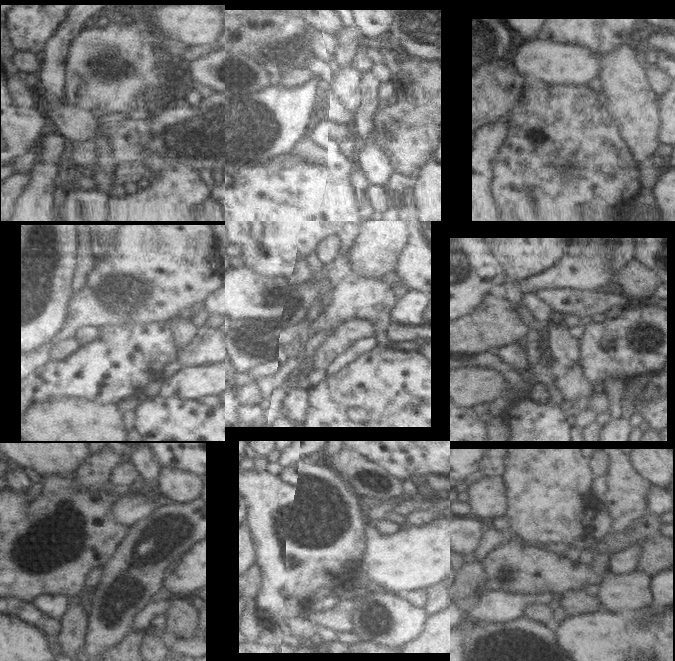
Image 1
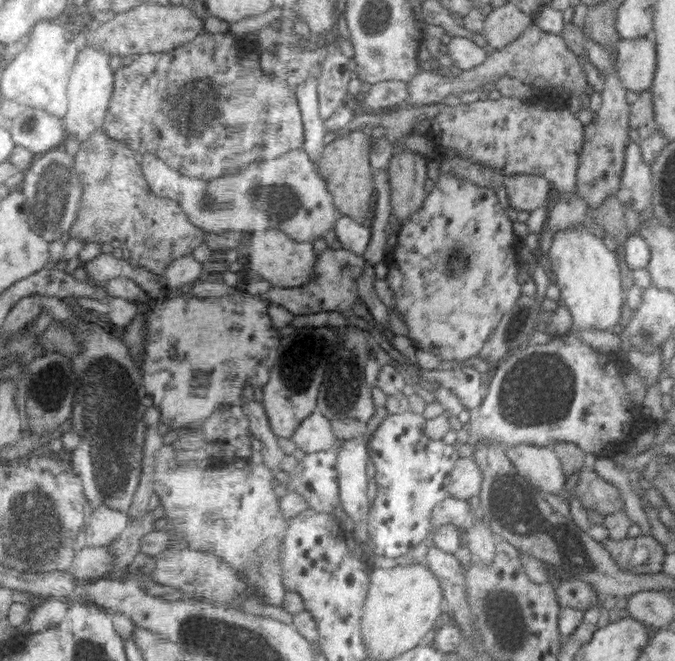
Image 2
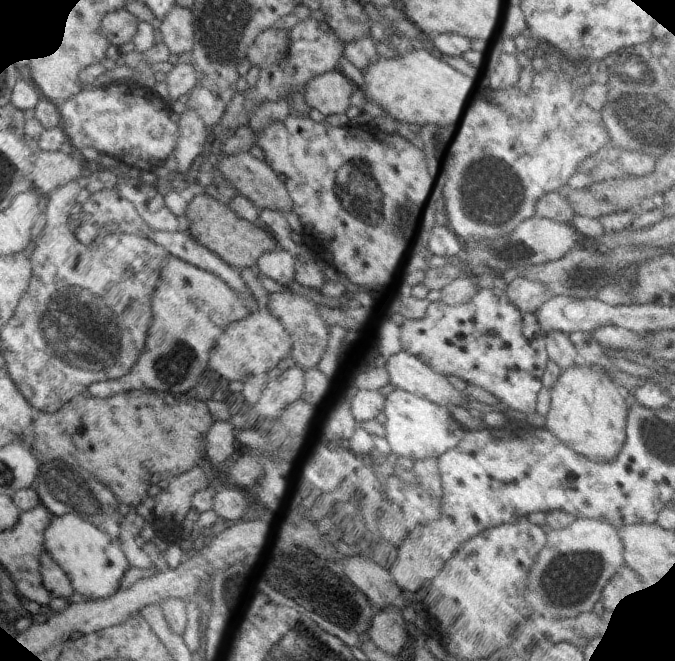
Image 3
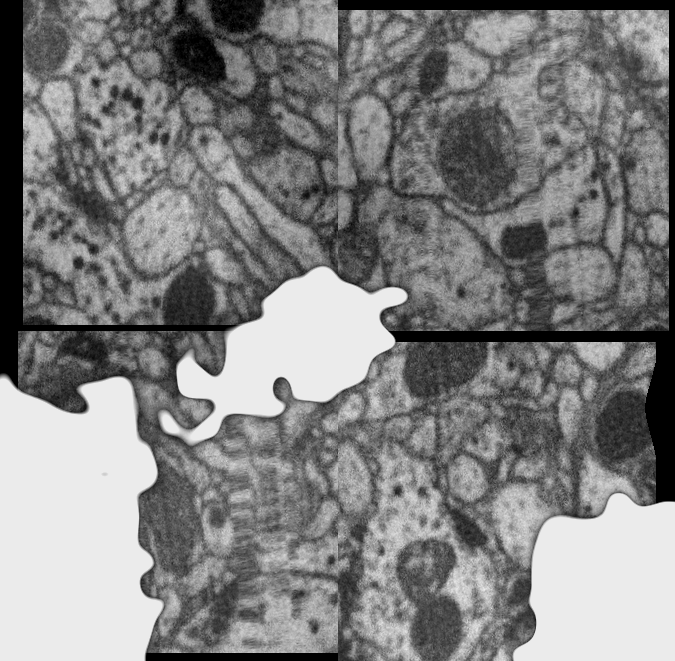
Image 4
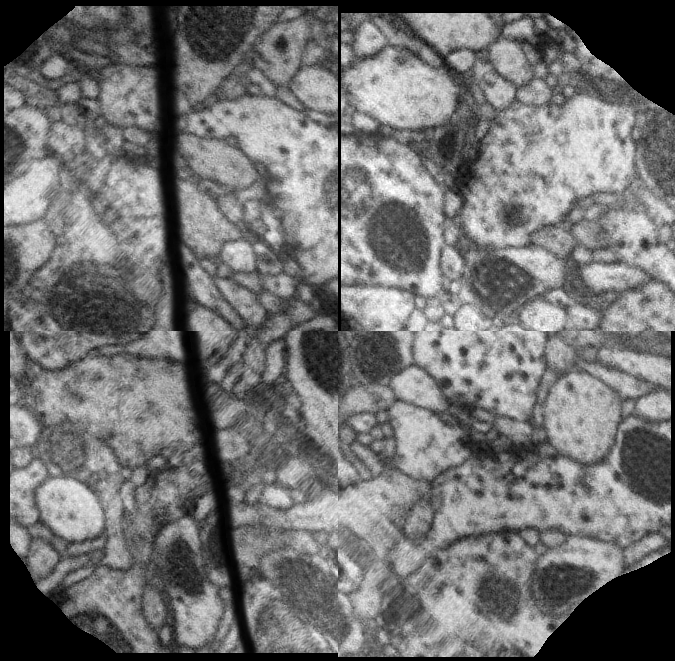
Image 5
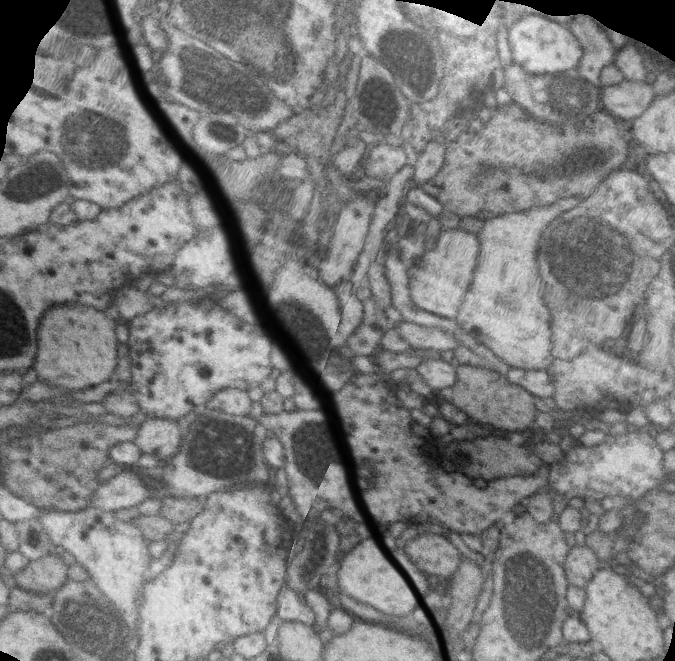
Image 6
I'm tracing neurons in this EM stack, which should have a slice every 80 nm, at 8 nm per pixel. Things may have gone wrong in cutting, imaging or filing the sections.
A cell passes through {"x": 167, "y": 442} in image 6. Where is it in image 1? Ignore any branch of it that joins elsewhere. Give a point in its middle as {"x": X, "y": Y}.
{"x": 179, "y": 486}

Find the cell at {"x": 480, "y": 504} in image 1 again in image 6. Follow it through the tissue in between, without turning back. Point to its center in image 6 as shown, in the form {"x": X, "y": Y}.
{"x": 435, "y": 555}

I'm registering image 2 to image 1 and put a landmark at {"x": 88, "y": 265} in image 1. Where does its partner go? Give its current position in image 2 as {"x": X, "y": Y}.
{"x": 225, "y": 589}

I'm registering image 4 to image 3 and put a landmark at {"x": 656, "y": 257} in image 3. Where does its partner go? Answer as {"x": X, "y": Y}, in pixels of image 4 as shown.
{"x": 307, "y": 162}

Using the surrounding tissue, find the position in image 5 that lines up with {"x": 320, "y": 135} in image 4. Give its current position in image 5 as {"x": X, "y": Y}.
{"x": 655, "y": 268}

